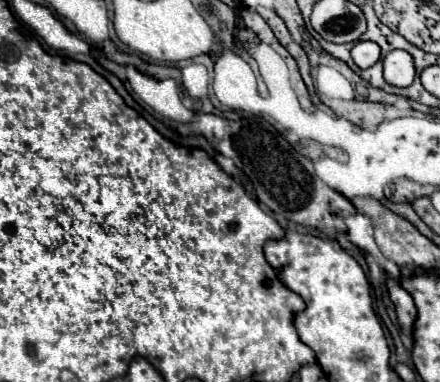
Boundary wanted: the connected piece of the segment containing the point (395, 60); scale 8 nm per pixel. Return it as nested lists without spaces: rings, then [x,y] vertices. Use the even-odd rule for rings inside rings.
[[[392,50],[386,58],[384,58],[384,80],[392,86],[398,88],[406,88],[412,84],[416,76],[414,70],[414,62],[412,56],[404,50]]]

